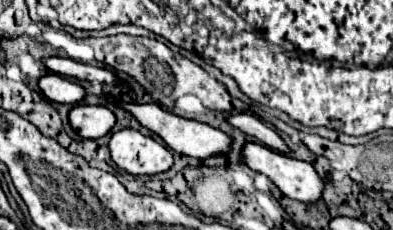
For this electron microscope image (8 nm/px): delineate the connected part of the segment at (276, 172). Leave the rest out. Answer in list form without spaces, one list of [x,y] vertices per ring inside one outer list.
[[[247,142],[245,148],[243,148],[243,162],[255,170],[255,172],[261,172],[265,176],[271,178],[271,182],[287,196],[287,198],[293,198],[293,200],[299,200],[299,202],[305,202],[305,204],[311,204],[311,202],[317,202],[325,190],[325,184],[323,180],[319,178],[319,174],[315,172],[313,164],[309,162],[303,162],[303,160],[295,160],[291,156],[285,156],[285,154],[279,154],[279,152],[273,152],[261,144],[251,144]]]

